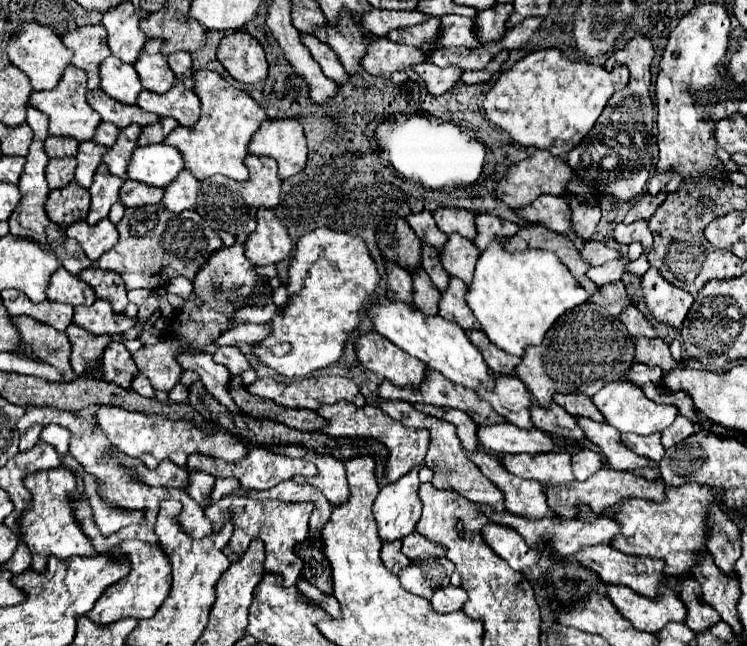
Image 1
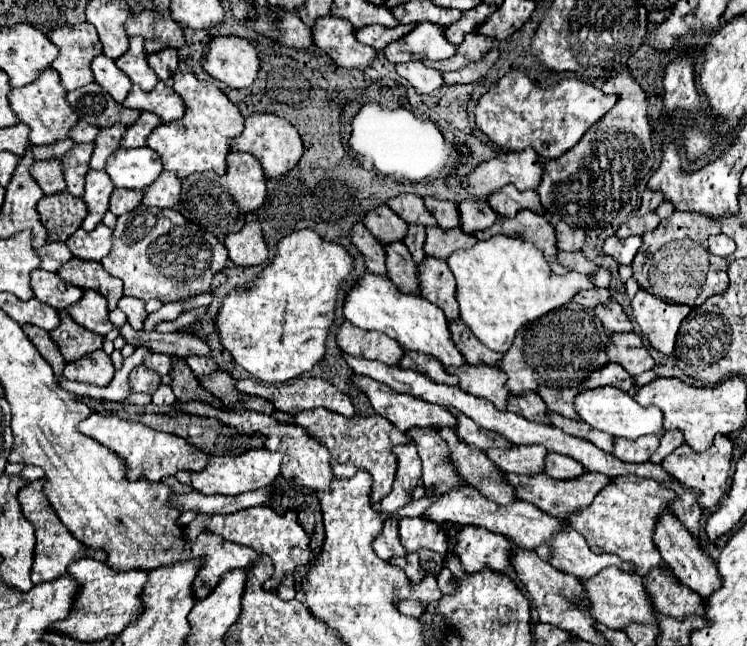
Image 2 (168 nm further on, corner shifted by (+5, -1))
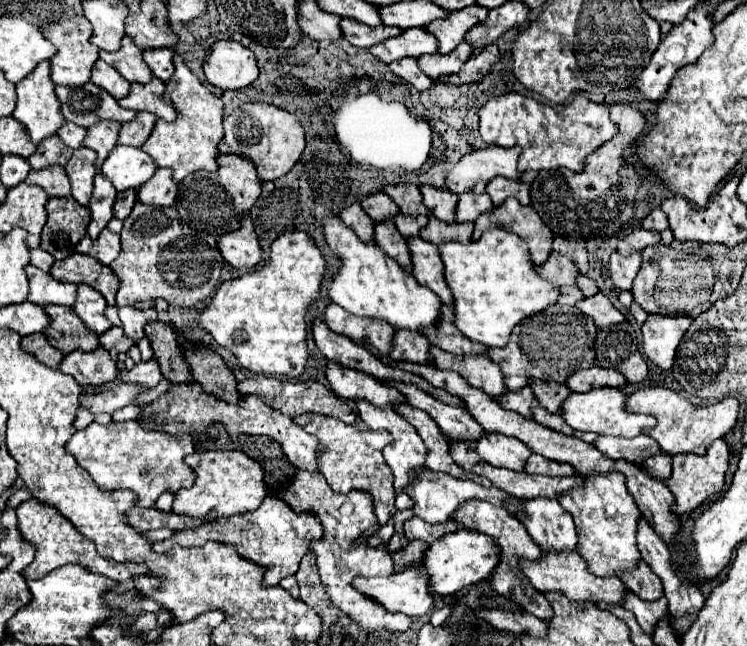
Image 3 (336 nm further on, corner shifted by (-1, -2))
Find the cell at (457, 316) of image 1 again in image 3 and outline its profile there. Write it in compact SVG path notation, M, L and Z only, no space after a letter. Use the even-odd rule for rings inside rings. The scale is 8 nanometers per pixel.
M408 237L406 239L410 257L412 257L412 275L418 279L420 285L432 289L442 303L452 307L452 295L446 287L442 259L438 255L438 247L426 243L422 237Z

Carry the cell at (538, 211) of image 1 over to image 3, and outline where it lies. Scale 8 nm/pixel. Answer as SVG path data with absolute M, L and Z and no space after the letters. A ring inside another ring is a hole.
M494 177L486 185L486 193L490 195L494 205L500 205L506 197L516 197L522 205L530 203L530 187L522 181L516 179L506 179L506 177Z

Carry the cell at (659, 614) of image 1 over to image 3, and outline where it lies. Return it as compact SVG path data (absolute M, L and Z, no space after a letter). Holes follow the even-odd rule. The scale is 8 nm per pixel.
M542 551L538 561L528 561L520 559L518 561L520 571L528 577L530 585L538 591L562 591L568 599L574 601L592 601L592 603L614 603L620 605L624 595L628 593L624 583L612 575L612 577L596 577L588 571L586 561L576 553L576 551Z

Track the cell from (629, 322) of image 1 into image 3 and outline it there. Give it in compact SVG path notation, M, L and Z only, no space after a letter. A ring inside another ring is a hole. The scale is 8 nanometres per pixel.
M596 293L584 301L578 301L576 307L594 319L596 327L612 327L618 325L622 321L626 321L626 317L610 303L610 299L604 293Z

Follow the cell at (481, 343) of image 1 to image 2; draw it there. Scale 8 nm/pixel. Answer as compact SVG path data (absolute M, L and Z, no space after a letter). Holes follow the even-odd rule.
M452 320L450 322L450 334L454 344L458 346L458 350L464 354L468 364L480 366L480 364L488 364L488 366L498 366L502 360L502 354L488 350L470 330L464 322L460 320Z

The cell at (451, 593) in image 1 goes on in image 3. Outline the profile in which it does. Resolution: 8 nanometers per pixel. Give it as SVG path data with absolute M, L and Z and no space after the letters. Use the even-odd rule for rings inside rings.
M406 567L388 577L354 577L352 587L380 603L386 611L404 613L408 617L426 615L434 605L426 571L420 567Z

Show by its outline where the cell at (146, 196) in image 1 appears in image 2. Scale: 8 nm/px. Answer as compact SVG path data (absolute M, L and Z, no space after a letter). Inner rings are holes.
M114 188L110 196L110 212L116 216L132 212L142 202L144 192L142 190L126 190L126 188Z

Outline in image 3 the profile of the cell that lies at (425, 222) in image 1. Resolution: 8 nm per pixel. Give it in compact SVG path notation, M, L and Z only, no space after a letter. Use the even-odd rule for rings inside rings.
M412 183L386 185L382 191L396 201L396 205L400 207L402 213L414 215L414 217L416 215L430 215L430 211L426 211L426 207L422 203L422 195L416 185L412 185Z

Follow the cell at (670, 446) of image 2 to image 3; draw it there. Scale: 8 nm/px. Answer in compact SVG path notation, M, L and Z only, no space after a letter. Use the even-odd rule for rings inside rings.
M654 455L650 459L646 459L646 463L642 465L644 473L650 475L652 479L658 479L658 481L668 481L670 479L670 473L672 473L672 459L668 455Z

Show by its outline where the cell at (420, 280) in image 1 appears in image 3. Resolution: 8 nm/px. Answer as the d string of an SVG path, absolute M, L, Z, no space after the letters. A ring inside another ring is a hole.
M390 219L378 221L374 225L374 243L382 247L392 259L398 259L398 263L406 267L406 271L410 271L410 253L406 251L406 241Z

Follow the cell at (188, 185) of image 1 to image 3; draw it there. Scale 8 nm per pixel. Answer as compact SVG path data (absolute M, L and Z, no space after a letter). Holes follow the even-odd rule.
M158 169L142 187L138 187L136 197L144 205L174 205L178 195L178 185L172 181L172 171Z

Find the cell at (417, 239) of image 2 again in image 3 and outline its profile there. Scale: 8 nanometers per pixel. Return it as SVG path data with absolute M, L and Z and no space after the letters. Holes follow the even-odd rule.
M398 213L398 215L394 215L394 217L392 217L392 221L394 221L396 229L402 233L402 237L418 235L418 231L420 231L420 225L418 225L418 221L416 221L414 217L410 217L410 215Z

